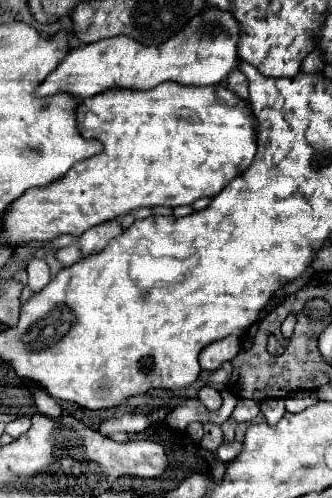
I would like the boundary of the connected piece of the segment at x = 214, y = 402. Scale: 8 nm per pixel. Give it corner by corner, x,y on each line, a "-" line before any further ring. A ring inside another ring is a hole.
203,386
201,388
201,402
209,408
209,410
217,410
221,406
221,394
215,388

